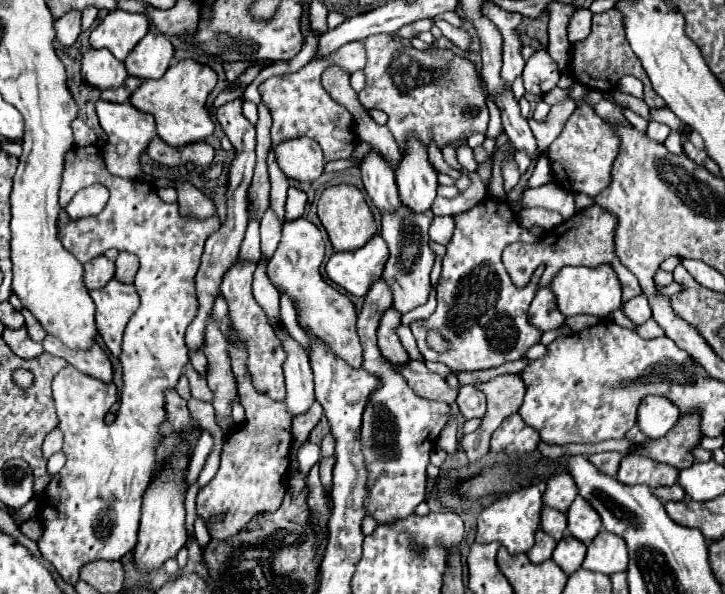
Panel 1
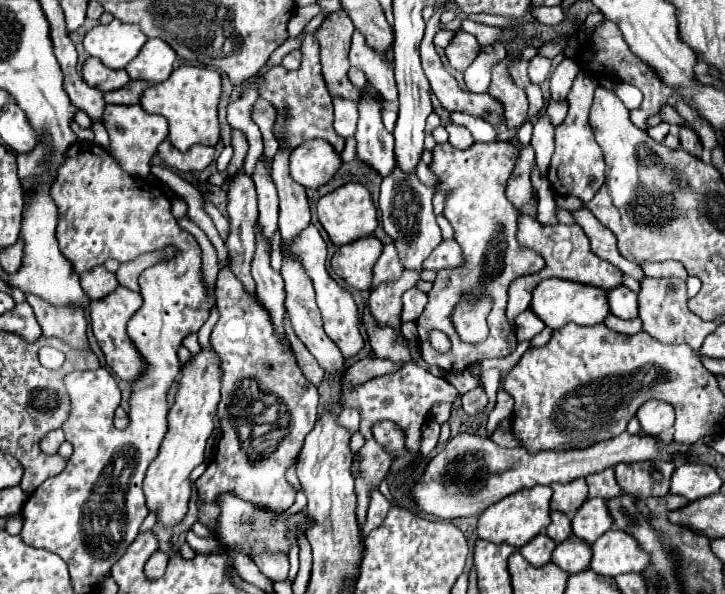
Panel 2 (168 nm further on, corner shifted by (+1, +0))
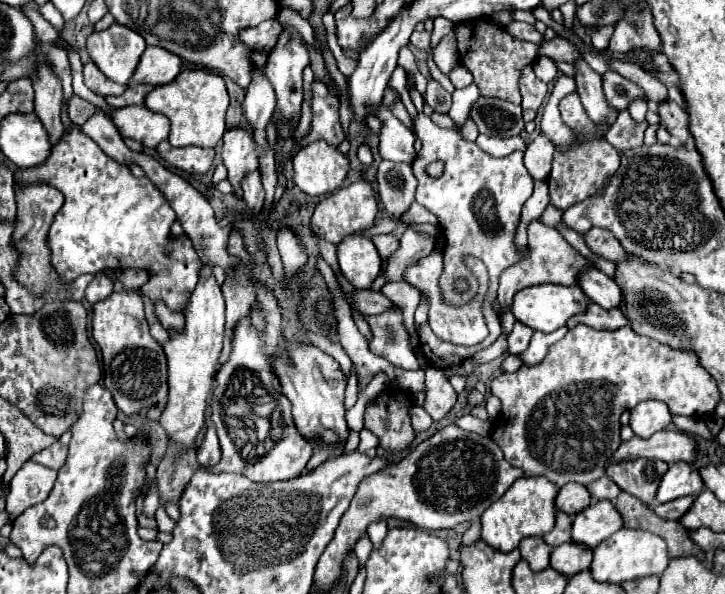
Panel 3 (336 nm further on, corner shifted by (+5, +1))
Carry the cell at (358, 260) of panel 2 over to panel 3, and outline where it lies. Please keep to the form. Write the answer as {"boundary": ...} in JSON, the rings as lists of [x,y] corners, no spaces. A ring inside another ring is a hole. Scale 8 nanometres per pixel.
{"boundary":[[[356,233],[348,235],[338,245],[338,263],[342,275],[356,287],[368,289],[380,275],[382,259],[376,253],[372,239]]]}

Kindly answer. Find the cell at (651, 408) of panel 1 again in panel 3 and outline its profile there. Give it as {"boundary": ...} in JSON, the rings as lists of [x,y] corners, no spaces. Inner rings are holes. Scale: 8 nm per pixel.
{"boundary":[[[644,401],[630,411],[630,427],[640,437],[650,437],[666,427],[670,427],[672,415],[668,405],[662,401]]]}

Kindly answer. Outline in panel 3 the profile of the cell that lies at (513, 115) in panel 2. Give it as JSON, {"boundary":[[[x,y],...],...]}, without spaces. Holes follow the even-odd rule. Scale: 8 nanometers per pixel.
{"boundary":[[[476,19],[472,23],[460,23],[456,27],[456,39],[458,39],[458,51],[460,51],[460,63],[474,75],[476,85],[480,87],[482,97],[500,97],[508,99],[510,103],[520,105],[520,91],[518,91],[518,77],[526,63],[534,61],[540,55],[552,57],[556,63],[572,63],[576,65],[582,61],[582,53],[576,45],[556,35],[552,41],[544,43],[542,47],[534,43],[526,43],[520,39],[510,37],[500,25],[496,25],[492,19]]]}

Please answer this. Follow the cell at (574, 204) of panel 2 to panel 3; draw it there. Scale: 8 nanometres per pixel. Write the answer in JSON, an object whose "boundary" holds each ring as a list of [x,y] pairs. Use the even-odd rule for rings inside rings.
{"boundary":[[[552,203],[546,207],[546,211],[542,213],[542,217],[540,217],[540,221],[542,223],[546,223],[546,225],[550,225],[550,227],[554,227],[560,219],[562,219],[562,215],[564,215],[564,211],[560,211],[558,207],[554,207]]]}

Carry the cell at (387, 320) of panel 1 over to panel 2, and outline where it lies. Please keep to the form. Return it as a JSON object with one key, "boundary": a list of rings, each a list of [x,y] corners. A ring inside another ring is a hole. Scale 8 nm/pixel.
{"boundary":[[[404,270],[402,276],[392,284],[380,284],[370,292],[368,304],[378,324],[388,324],[400,330],[400,308],[402,308],[400,298],[408,288],[416,286],[418,280],[420,280],[420,272]]]}

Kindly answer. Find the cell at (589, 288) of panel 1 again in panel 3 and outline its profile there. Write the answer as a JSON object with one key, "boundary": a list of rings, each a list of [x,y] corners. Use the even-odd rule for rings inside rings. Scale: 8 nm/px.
{"boundary":[[[532,285],[532,287],[526,287],[526,289],[516,293],[512,313],[520,323],[532,327],[534,331],[552,333],[552,331],[564,327],[570,317],[586,313],[588,305],[590,305],[590,299],[584,295],[584,291],[578,285],[572,285],[572,287],[564,287],[564,285]]]}

